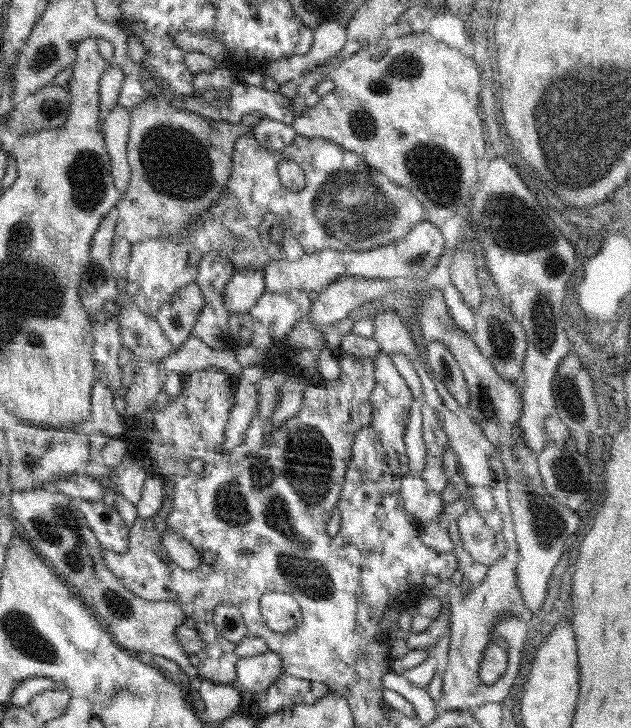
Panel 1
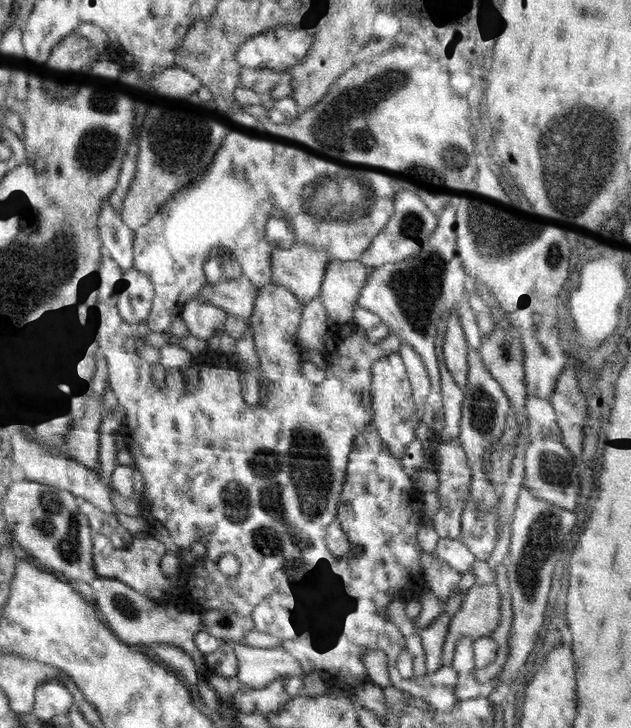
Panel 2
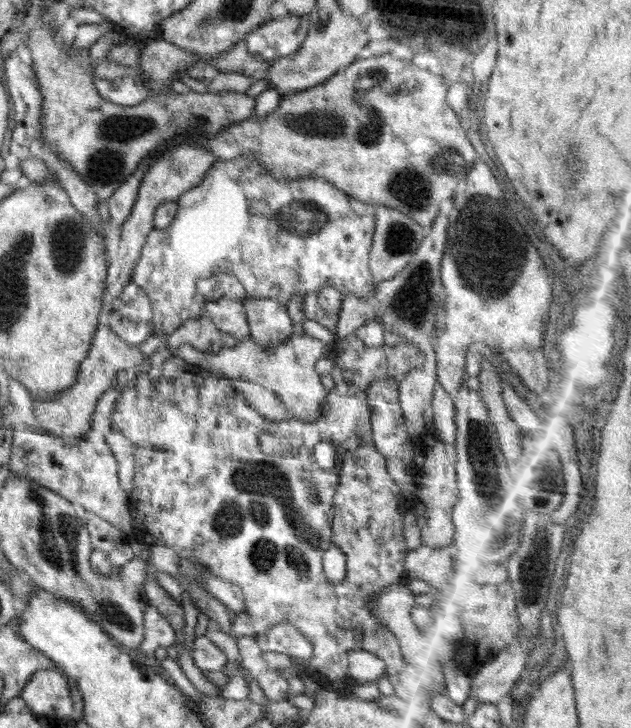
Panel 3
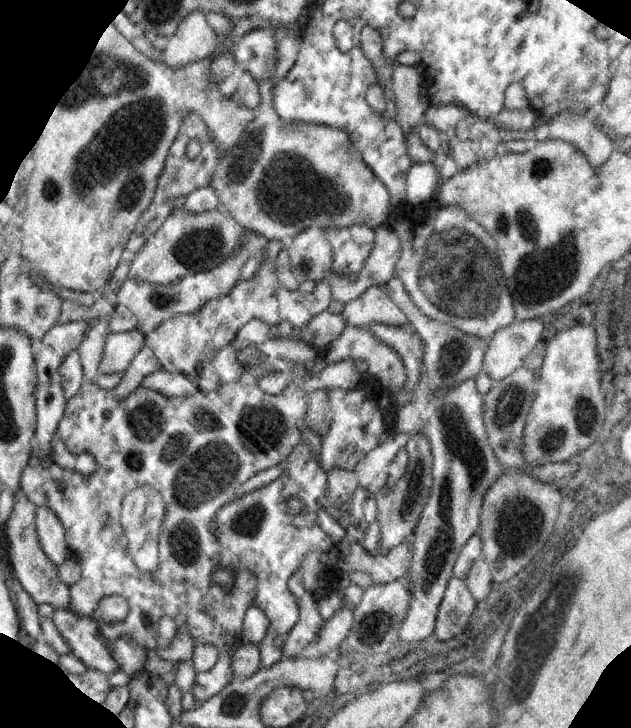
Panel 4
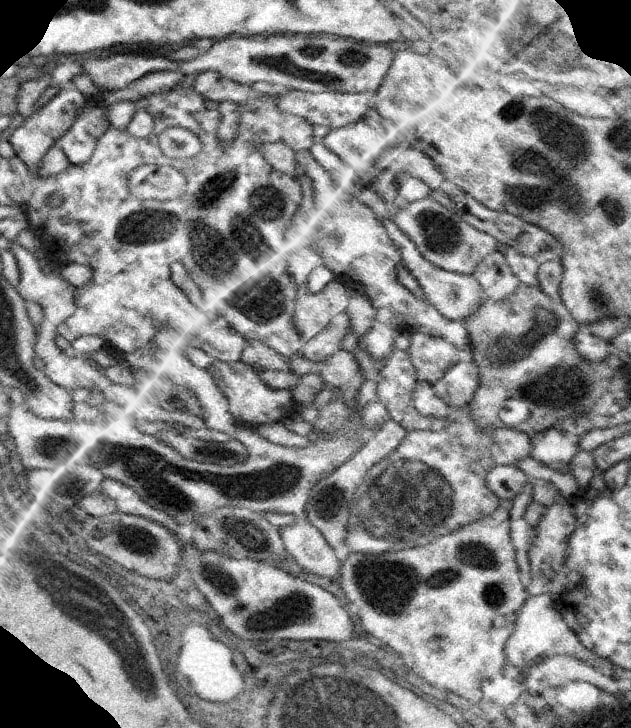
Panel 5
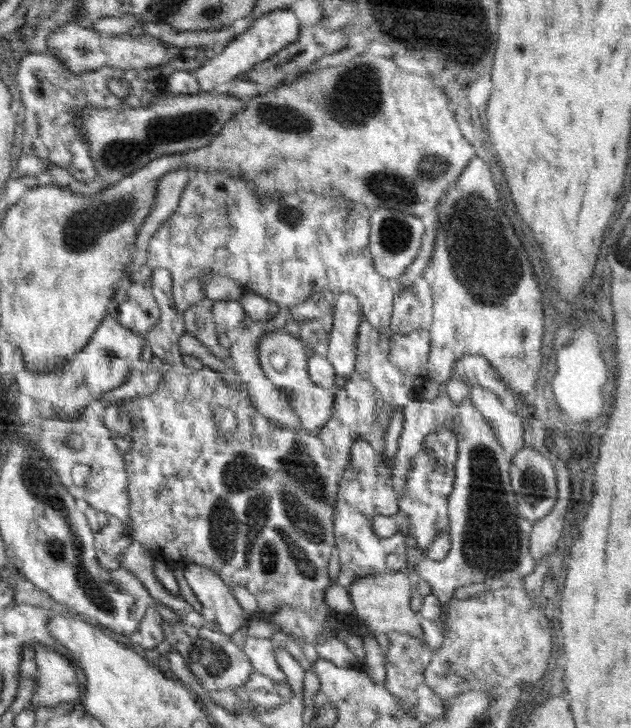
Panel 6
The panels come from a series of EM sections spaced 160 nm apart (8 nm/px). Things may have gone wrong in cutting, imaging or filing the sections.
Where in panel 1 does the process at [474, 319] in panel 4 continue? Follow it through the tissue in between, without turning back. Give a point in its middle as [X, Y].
[347, 205]

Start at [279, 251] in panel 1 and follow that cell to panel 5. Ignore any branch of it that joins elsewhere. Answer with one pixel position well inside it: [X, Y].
[354, 247]

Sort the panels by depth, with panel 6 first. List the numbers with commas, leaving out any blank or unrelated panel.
6, 3, 2, 1, 5, 4

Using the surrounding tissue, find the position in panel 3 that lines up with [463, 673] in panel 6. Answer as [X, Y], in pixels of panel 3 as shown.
[465, 668]

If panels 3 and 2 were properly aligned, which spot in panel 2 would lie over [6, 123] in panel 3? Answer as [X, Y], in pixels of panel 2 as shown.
[14, 96]

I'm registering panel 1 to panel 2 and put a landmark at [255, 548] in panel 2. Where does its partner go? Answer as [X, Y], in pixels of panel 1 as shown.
[254, 553]

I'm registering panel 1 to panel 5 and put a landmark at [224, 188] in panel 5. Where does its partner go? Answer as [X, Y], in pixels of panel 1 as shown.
[236, 548]

